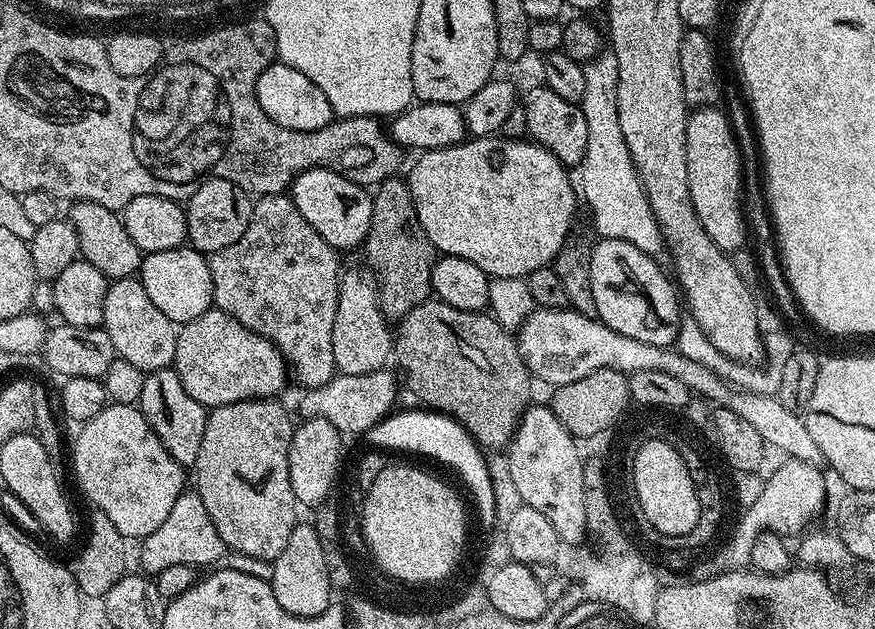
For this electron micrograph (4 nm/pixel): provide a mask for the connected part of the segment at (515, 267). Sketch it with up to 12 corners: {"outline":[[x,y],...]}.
{"outline":[[493,134],[406,175],[437,253],[489,278],[549,267],[578,188],[548,148]]}

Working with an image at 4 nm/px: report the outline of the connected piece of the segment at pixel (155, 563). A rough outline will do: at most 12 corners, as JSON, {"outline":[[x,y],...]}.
{"outline":[[186,490],[139,541],[139,571],[216,566],[226,555],[206,502]]}

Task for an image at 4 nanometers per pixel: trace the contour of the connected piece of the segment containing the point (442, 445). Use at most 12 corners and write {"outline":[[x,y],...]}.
{"outline":[[389,414],[373,449],[421,452],[460,475],[480,520],[496,524],[485,453],[450,415]]}

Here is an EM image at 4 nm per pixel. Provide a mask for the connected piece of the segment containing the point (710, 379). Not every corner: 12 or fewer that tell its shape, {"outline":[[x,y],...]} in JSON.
{"outline":[[537,307],[518,329],[537,381],[662,370],[734,410],[769,449],[820,466],[803,415],[733,390],[675,347],[650,346],[571,308]]}

